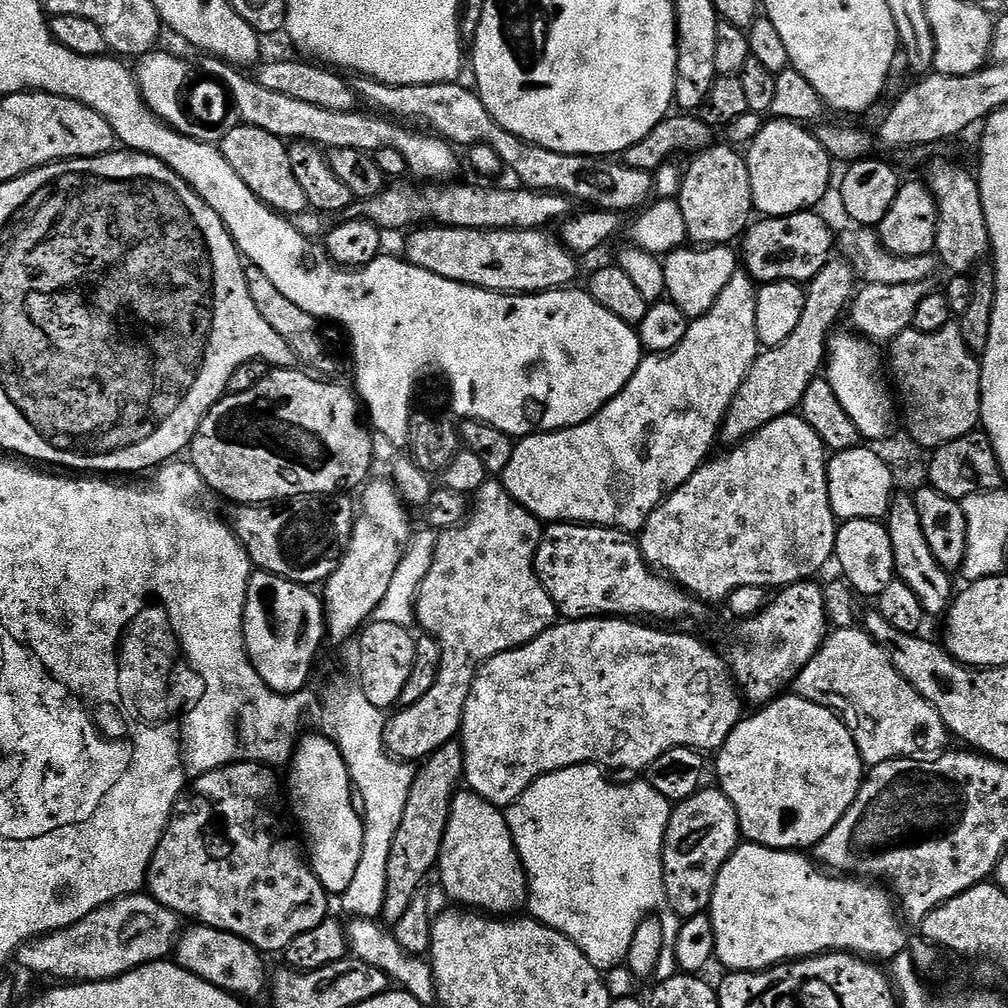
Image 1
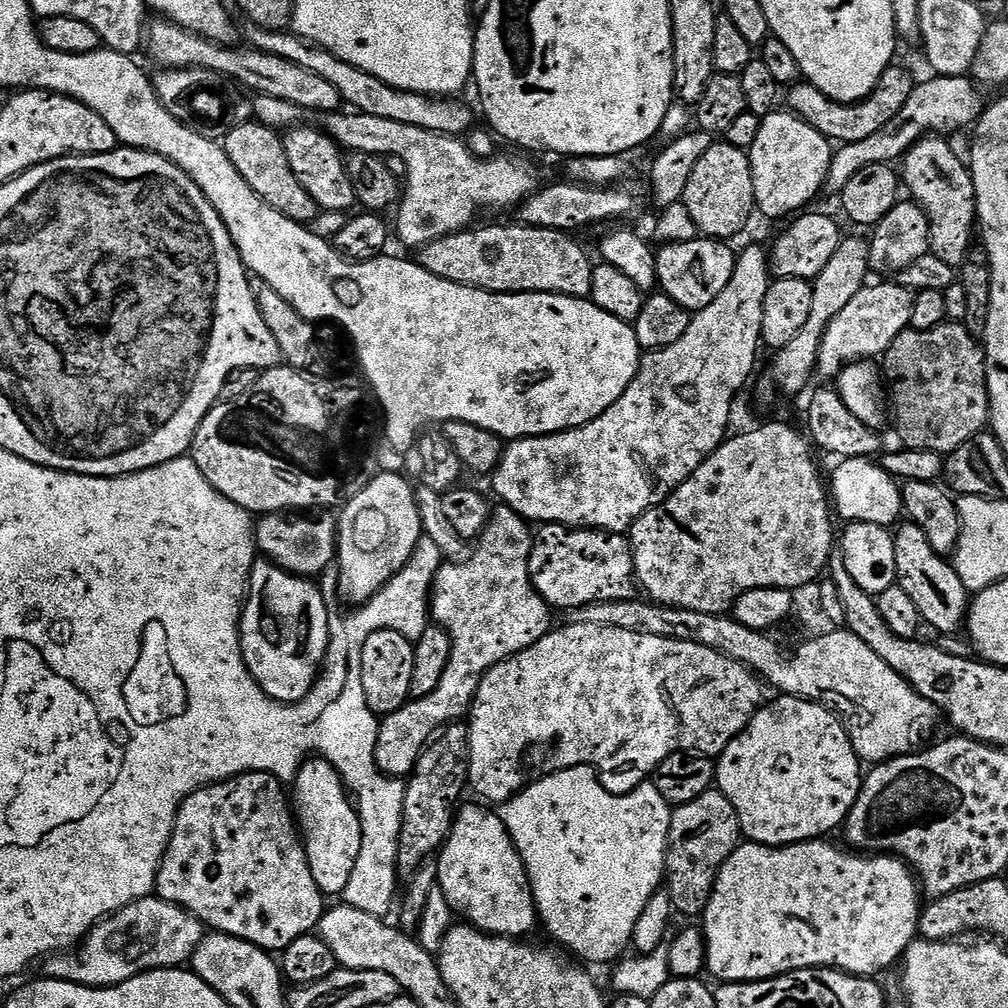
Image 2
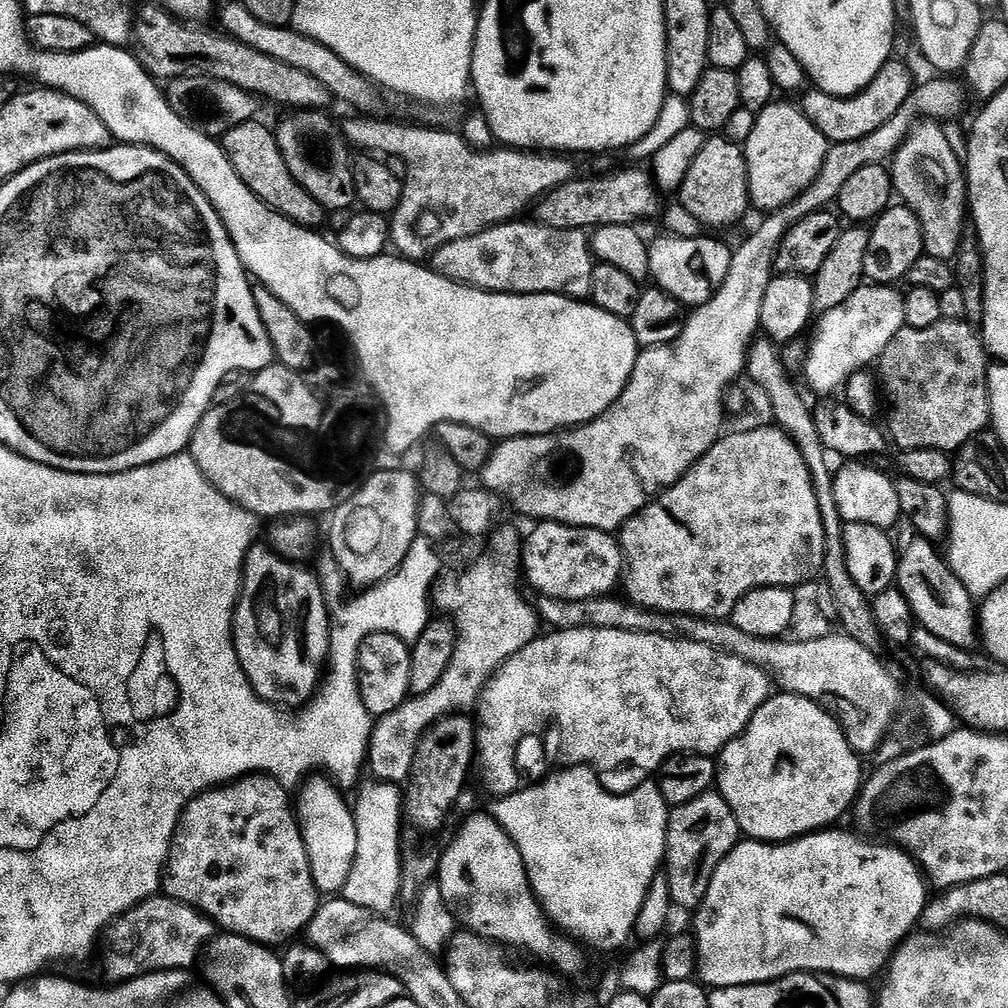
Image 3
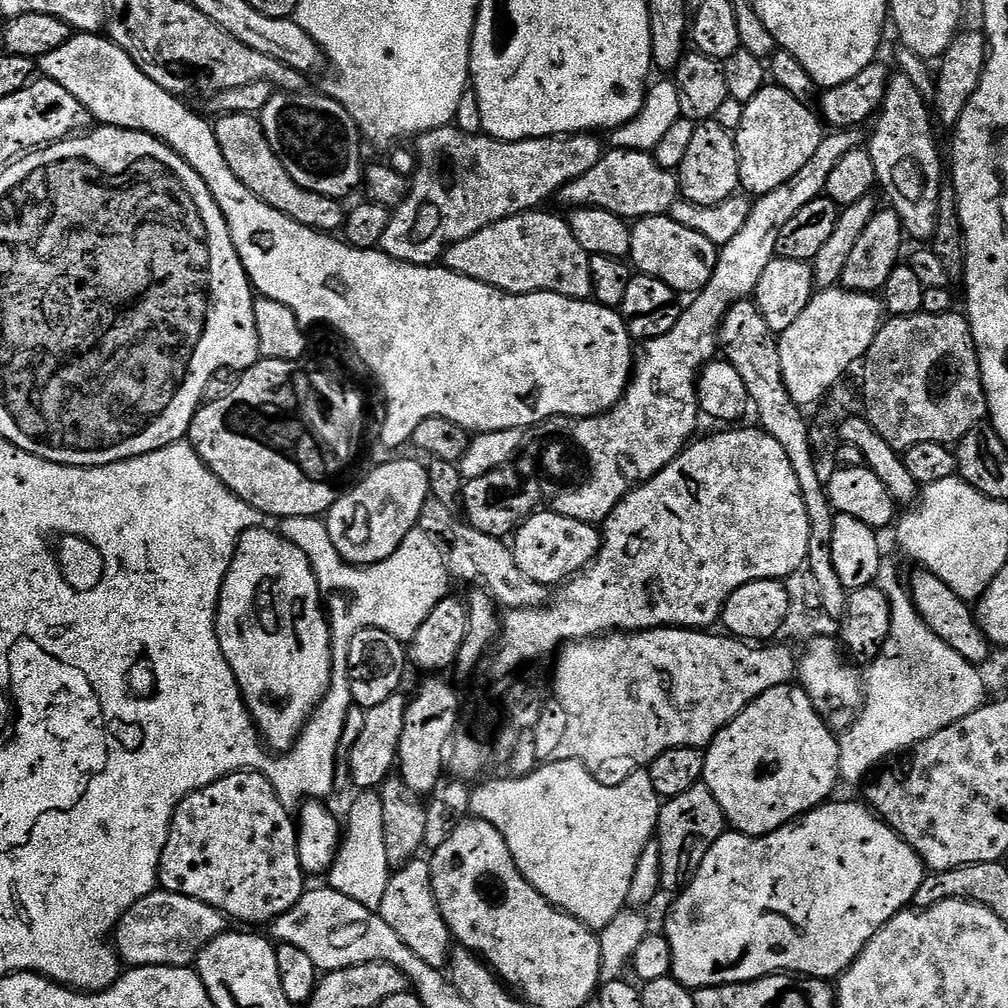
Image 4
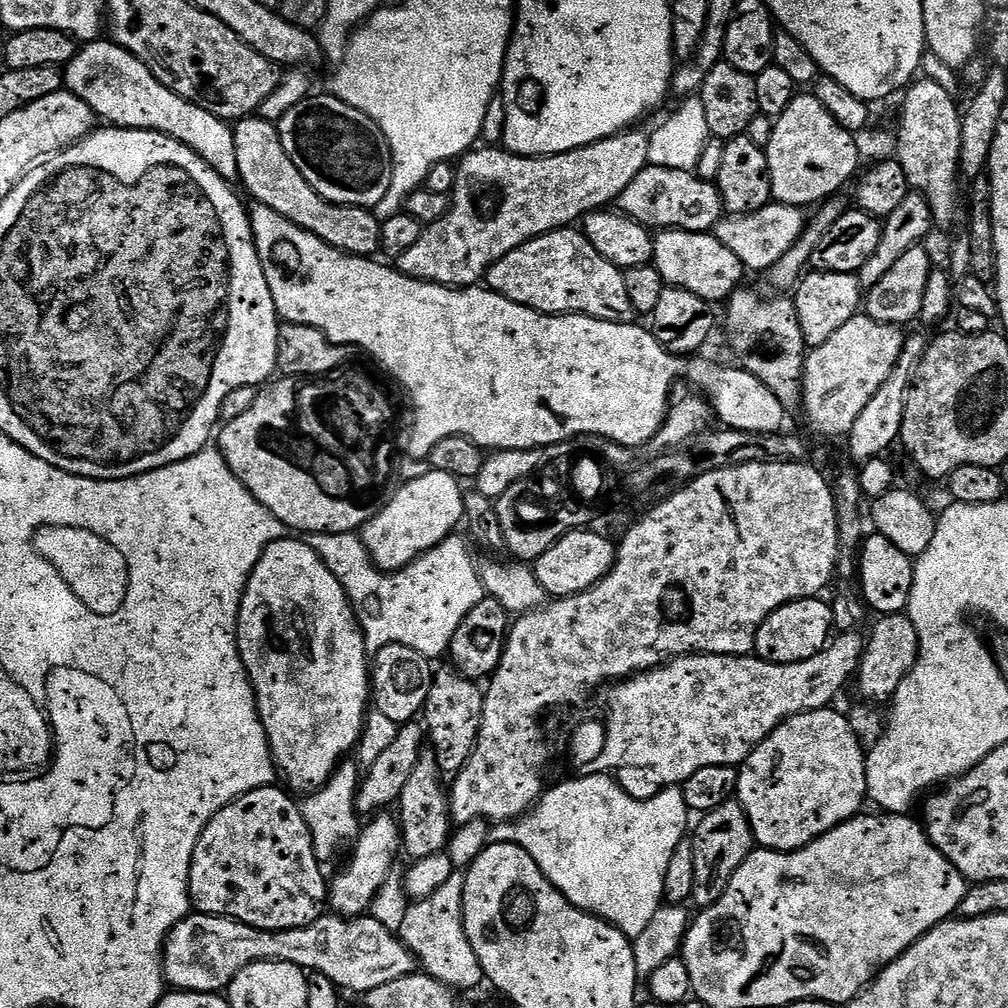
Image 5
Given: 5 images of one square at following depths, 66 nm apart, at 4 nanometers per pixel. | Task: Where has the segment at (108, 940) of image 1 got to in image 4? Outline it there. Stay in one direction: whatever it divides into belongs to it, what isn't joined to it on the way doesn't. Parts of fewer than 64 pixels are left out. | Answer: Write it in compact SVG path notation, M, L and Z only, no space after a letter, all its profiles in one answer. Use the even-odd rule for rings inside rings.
M173 895L171 899L172 901L169 904L162 905L152 917L144 916L141 920L130 920L131 918L128 918L119 925L114 936L114 944L125 965L163 966L164 963L170 962L170 968L172 968L172 962L174 962L174 968L180 968L180 962L184 962L184 968L192 968L193 964L190 962L190 956L194 954L194 950L198 946L200 932L202 932L202 942L206 942L206 938L212 940L214 932L218 933L218 930L226 930L226 918L218 918L218 910L214 910L189 896Z

